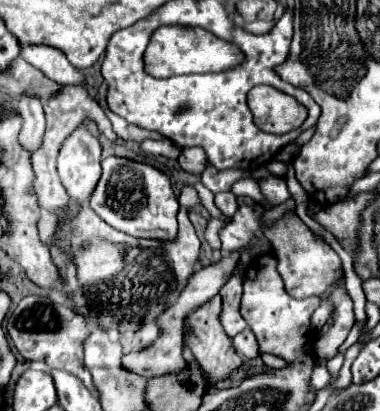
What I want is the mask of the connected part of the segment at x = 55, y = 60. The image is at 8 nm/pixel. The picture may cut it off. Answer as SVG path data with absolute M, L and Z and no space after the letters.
M20 43L20 57L26 59L30 65L40 69L48 79L56 81L58 85L82 85L84 73L76 69L66 55L50 45L22 45Z

